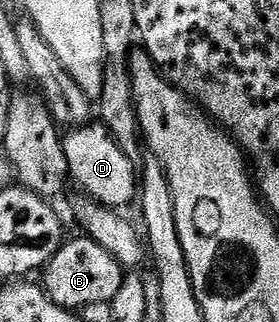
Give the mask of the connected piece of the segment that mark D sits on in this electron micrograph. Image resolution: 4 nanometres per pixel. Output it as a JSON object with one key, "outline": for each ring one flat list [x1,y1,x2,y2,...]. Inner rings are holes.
{"outline":[[87,124,71,129,70,135,62,138,64,156,68,160,70,178,78,181,78,186,87,198,95,198,100,204,123,208,135,201,140,190,140,178,135,163,117,146,116,140,102,124]]}

